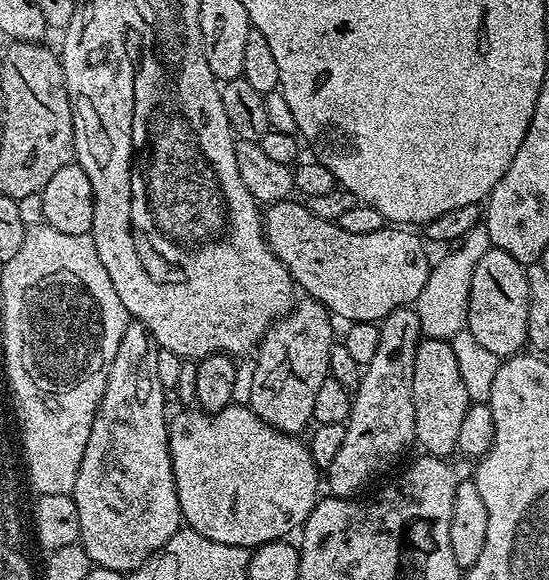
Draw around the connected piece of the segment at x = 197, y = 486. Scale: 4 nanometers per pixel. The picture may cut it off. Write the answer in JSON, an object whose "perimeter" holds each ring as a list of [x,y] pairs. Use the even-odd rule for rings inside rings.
{"perimeter":[[[232,404],[225,407],[216,414],[206,414],[204,410],[192,408],[192,410],[183,410],[179,415],[170,419],[167,428],[167,443],[171,453],[171,463],[173,464],[173,480],[177,488],[177,500],[181,504],[183,513],[183,522],[192,530],[196,530],[201,536],[205,536],[210,542],[217,544],[229,544],[230,546],[245,546],[254,548],[263,546],[267,542],[277,542],[291,536],[291,533],[298,531],[306,522],[307,517],[313,512],[316,502],[321,497],[321,471],[316,466],[311,455],[308,443],[300,440],[298,437],[281,434],[273,429],[269,424],[265,424],[260,418],[251,411],[250,405]]]}

